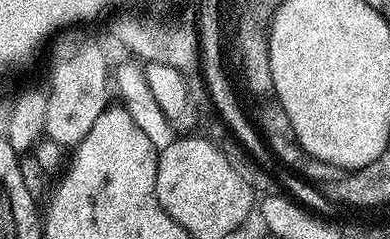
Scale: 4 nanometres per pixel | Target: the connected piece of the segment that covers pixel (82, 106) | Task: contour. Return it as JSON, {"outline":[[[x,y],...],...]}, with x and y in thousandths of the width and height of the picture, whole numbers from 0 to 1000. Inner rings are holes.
{"outline":[[[172,146],[131,213],[131,297],[121,360],[121,506],[115,565],[151,603],[192,615],[231,552],[233,531],[277,444],[274,255],[259,192],[233,155]]]}

